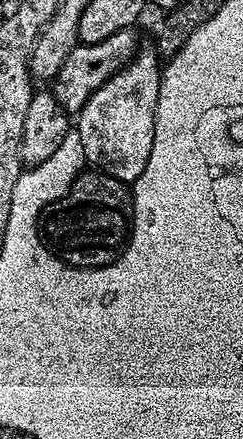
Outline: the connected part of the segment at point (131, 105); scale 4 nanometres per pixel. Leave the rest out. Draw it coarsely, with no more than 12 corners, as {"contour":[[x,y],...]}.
{"contour":[[134,56],[76,114],[86,165],[133,183],[163,66]]}

